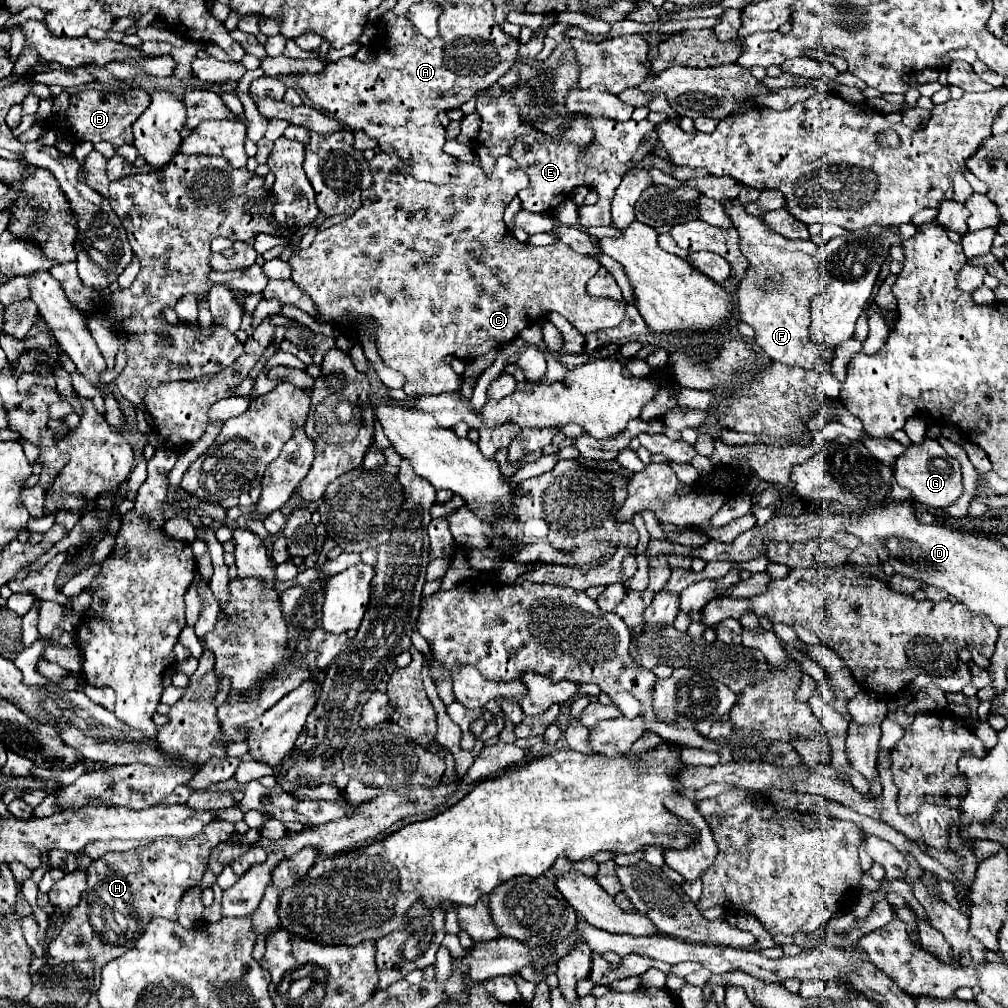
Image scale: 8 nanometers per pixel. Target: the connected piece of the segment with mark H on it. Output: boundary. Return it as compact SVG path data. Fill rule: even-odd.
M214 820L214 824L208 824L208 828L194 838L168 838L168 842L156 842L154 848L158 856L148 858L132 852L106 852L88 868L88 888L86 892L82 892L78 908L74 908L74 912L70 912L70 916L66 918L62 932L52 938L48 948L48 964L62 966L66 962L92 960L94 986L98 986L102 966L118 958L120 952L126 950L124 944L134 938L132 934L126 936L114 932L132 932L132 928L138 928L140 924L144 926L144 920L140 922L130 916L146 916L146 924L152 920L152 916L176 920L176 902L182 898L186 888L196 886L202 880L204 872L208 870L210 850L222 840L228 840L228 836L232 836L234 832L236 828L232 822ZM112 916L126 916L126 920L112 920ZM78 936L84 942L82 950L80 946L76 946Z

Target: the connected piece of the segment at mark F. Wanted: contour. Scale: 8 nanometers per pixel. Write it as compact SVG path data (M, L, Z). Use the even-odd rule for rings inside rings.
M722 198L720 204L726 208L730 220L734 220L734 226L742 240L742 252L750 260L750 272L746 274L746 280L740 282L736 292L736 308L740 320L754 328L756 344L772 360L782 362L786 366L814 368L820 374L822 384L826 384L826 396L838 398L840 382L832 376L830 364L824 360L826 350L810 342L810 304L814 296L818 296L818 292L822 292L822 288L832 281L826 270L827 255L824 248L816 246L812 240L784 238L782 234L774 232L762 218L742 212L742 204L732 198ZM776 272L784 274L784 282L780 284L780 288L774 292L762 290L764 280L774 276Z

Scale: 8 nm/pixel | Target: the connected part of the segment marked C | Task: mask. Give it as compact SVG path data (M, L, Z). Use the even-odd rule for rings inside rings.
M378 152L368 164L370 164L370 174L374 176L374 184L366 192L362 192L362 208L358 212L354 212L354 216L350 216L346 222L330 226L326 230L320 230L316 234L314 242L308 248L292 254L292 258L288 262L292 266L292 280L294 280L294 284L298 284L298 288L302 288L302 292L306 292L312 298L312 302L316 304L318 314L314 316L314 320L318 324L342 324L344 332L348 336L356 336L360 344L362 344L364 336L374 336L376 349L380 352L380 358L388 366L392 366L392 370L400 370L406 376L404 390L406 390L406 394L410 398L426 394L426 392L441 394L458 390L464 378L457 375L450 365L444 364L444 356L456 356L456 358L466 360L468 364L472 364L474 360L478 360L480 356L488 354L490 350L500 350L506 342L514 340L526 326L532 326L532 324L540 322L542 316L546 316L550 312L560 312L582 334L590 334L590 332L598 332L598 330L604 330L604 328L612 328L612 326L622 322L626 306L628 306L626 300L598 300L598 296L586 296L586 284L600 268L598 260L594 260L590 256L578 256L574 250L570 250L562 242L560 244L550 244L550 246L522 244L522 242L518 242L514 238L512 230L508 230L504 226L504 220L502 220L504 206L508 204L508 200L512 200L528 184L526 172L522 172L510 156L500 156L496 166L494 166L494 172L490 172L490 174L484 174L476 166L466 164L460 172L468 172L468 184L454 182L454 184L446 184L446 186L436 186L436 184L426 184L426 182L414 180L406 172L404 164L396 156L390 156L386 152ZM350 312L368 314L368 316L372 316L372 320L378 326L364 324L358 318L348 318L346 314L350 314Z

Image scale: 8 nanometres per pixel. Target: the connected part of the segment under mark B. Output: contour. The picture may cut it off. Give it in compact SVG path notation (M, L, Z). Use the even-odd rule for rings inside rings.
M140 86L124 88L122 92L104 92L96 88L84 88L70 94L70 106L64 114L54 114L50 120L44 120L46 128L62 132L72 142L92 142L98 144L102 140L110 142L114 148L124 144L134 144L132 124L134 120L148 108L150 96Z

